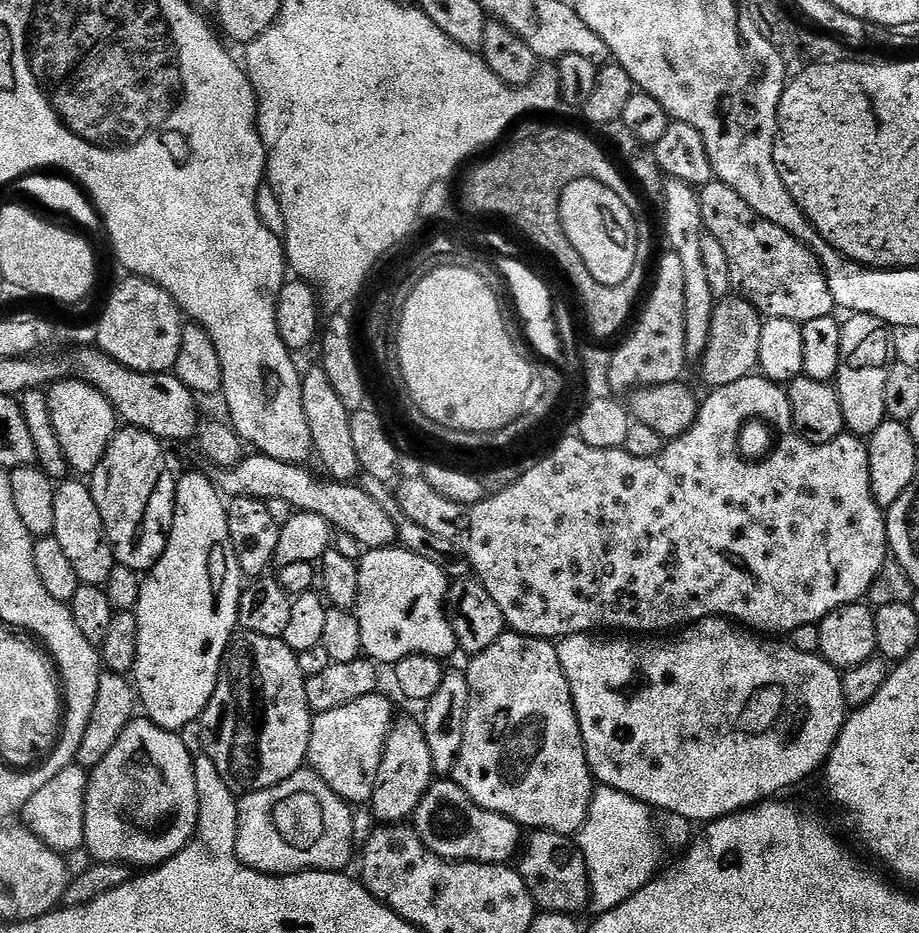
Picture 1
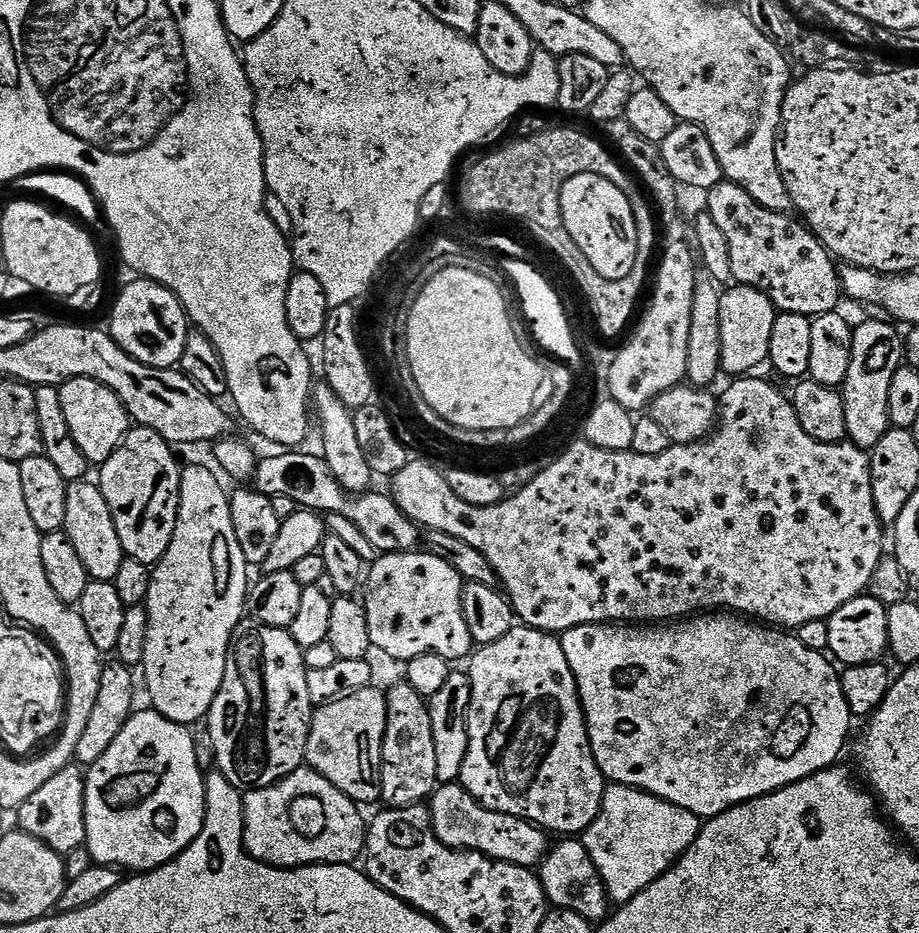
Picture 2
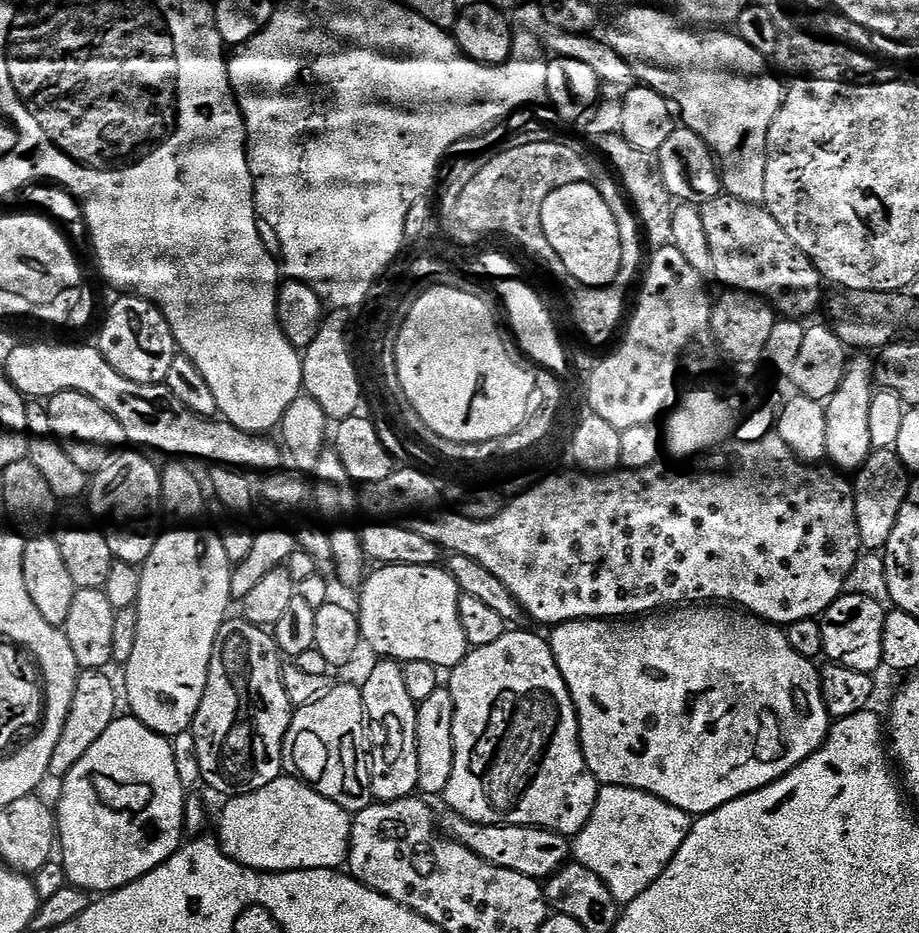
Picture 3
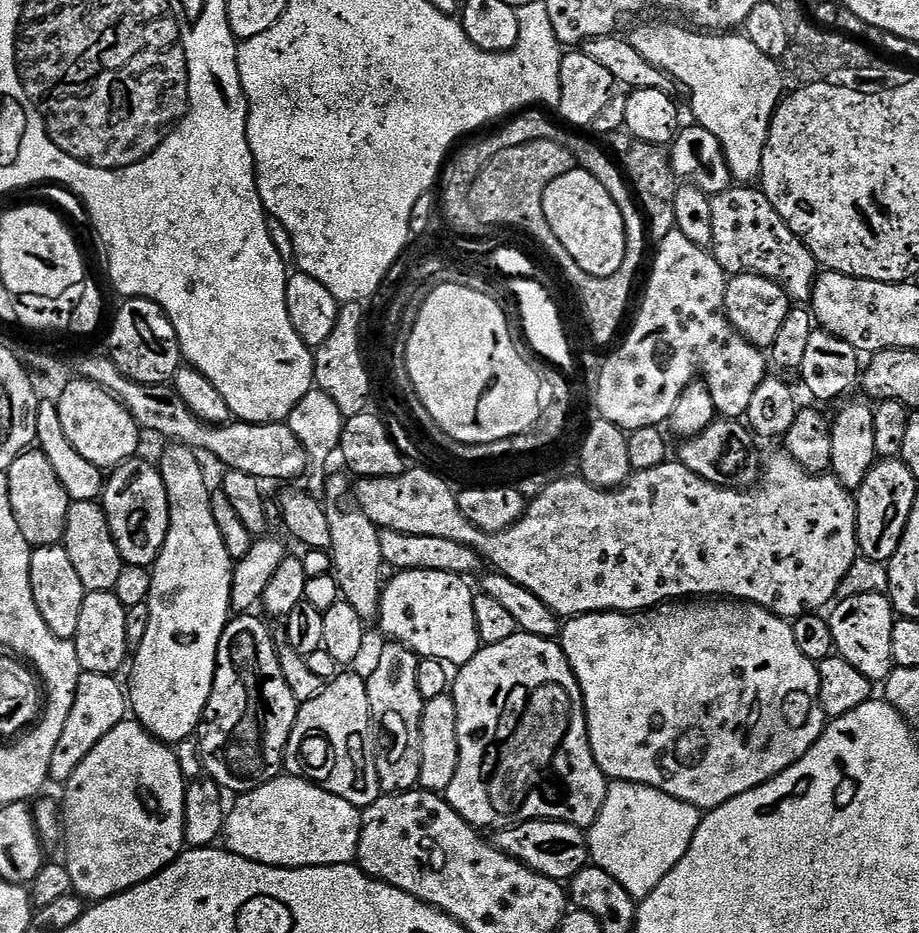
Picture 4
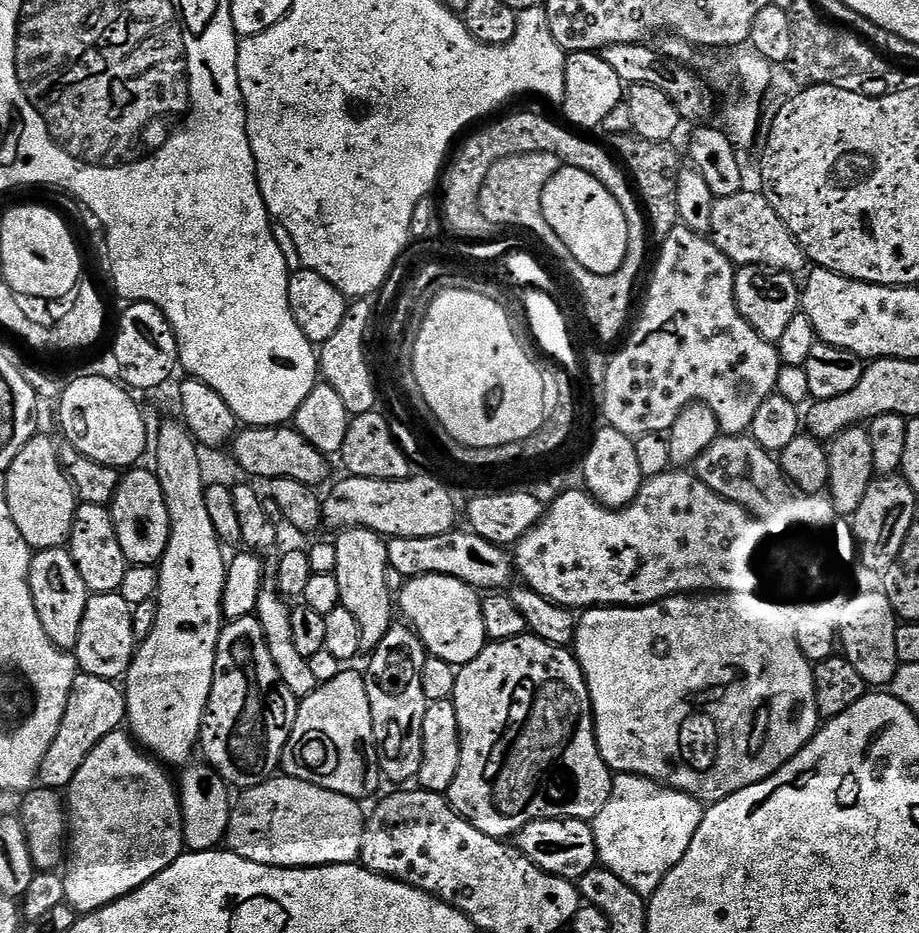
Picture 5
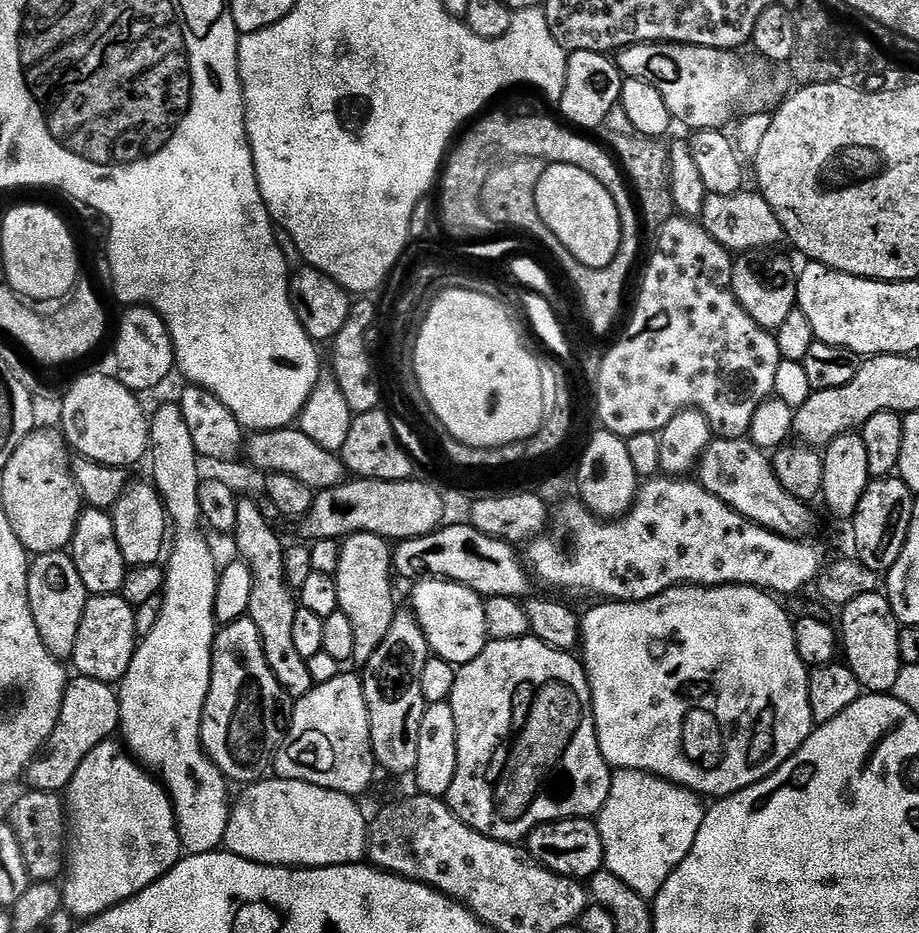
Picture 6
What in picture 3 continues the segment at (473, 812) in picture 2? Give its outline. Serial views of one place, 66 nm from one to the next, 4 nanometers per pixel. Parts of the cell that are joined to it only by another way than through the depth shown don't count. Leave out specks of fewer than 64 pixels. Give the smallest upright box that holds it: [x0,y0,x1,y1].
[451,819,570,882]

